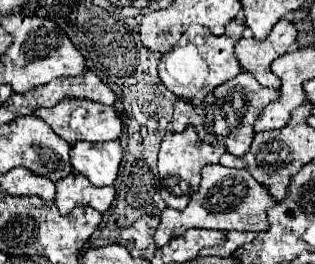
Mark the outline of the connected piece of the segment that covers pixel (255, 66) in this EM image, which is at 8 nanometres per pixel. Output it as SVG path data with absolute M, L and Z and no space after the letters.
M282 18L272 26L266 40L240 38L236 42L236 58L244 70L252 72L254 78L260 80L260 84L264 84L266 88L278 88L280 80L276 80L276 74L270 70L270 64L284 52L292 50L296 38L296 24Z

